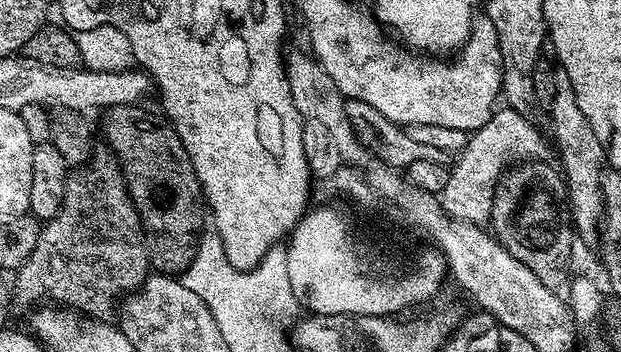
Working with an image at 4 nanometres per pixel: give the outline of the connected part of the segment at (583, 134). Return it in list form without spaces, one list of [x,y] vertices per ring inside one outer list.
[[[562,68],[556,69],[555,95],[551,98],[551,134],[563,161],[561,173],[569,191],[569,214],[578,237],[594,243],[603,220],[603,176],[605,155],[601,140],[597,140],[585,112],[577,104],[577,96],[571,87],[569,76]]]

